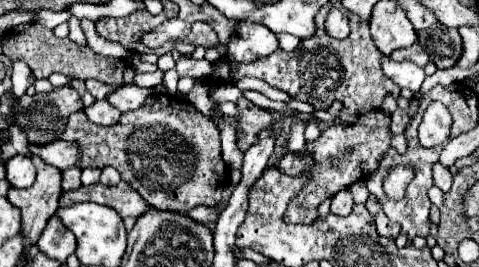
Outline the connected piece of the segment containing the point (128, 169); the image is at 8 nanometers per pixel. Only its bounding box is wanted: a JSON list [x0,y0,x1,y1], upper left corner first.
[59,94,229,212]

